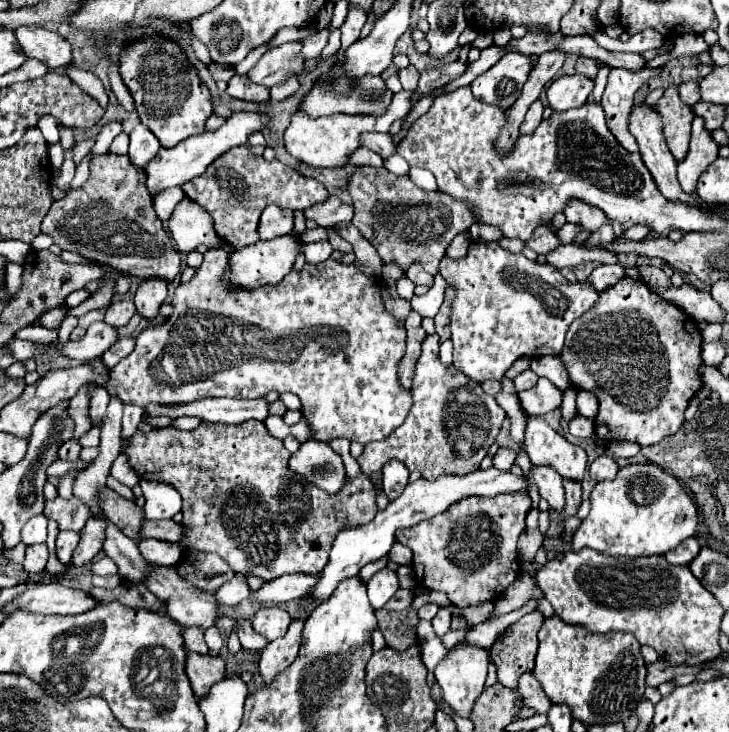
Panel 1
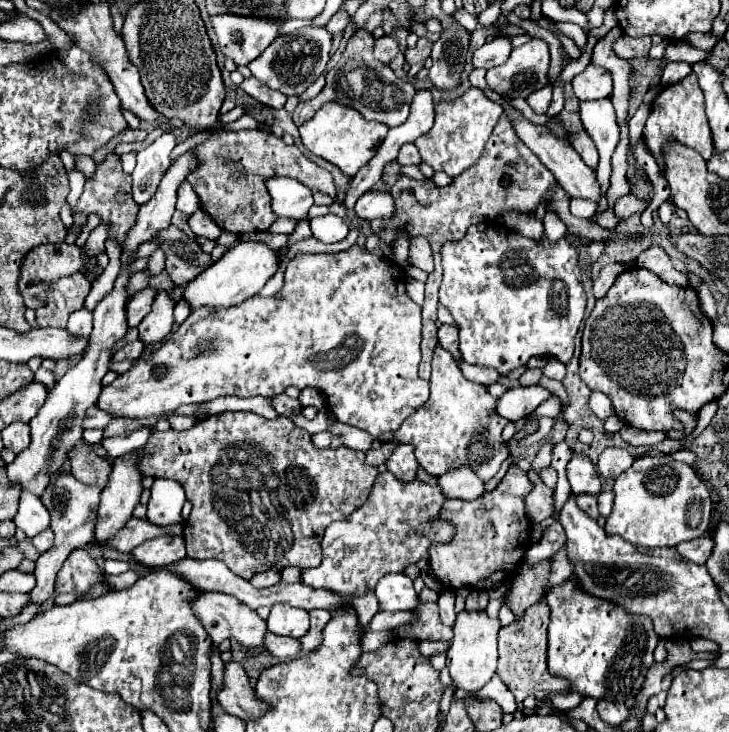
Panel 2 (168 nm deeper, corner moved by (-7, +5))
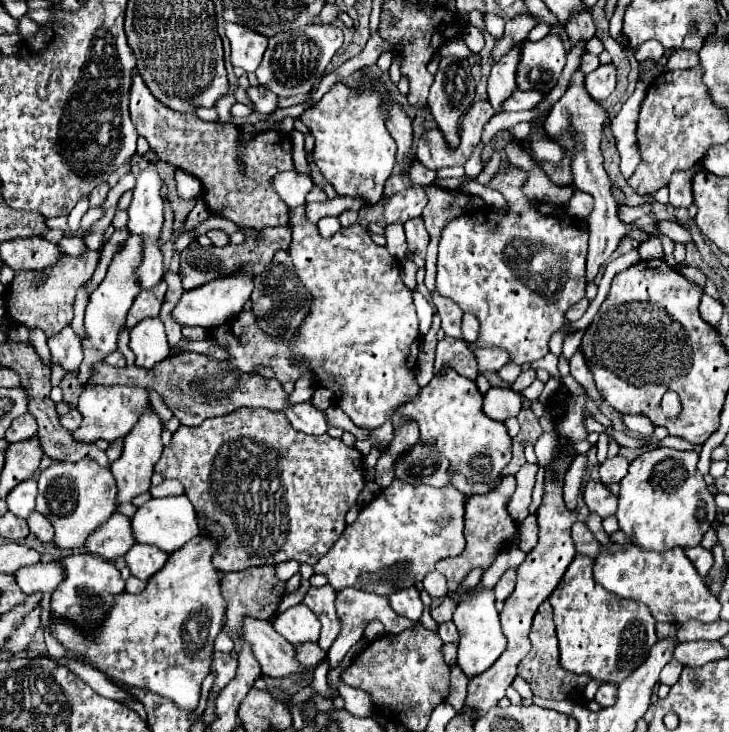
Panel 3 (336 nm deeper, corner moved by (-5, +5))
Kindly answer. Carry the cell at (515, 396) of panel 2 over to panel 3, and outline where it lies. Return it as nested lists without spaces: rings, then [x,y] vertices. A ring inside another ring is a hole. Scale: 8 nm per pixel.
[[[489,388],[481,408],[491,420],[507,420],[521,410],[521,394],[511,388]]]

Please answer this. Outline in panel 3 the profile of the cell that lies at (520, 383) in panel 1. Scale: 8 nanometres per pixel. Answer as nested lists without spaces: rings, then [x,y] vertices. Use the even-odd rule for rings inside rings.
[[[529,368],[529,370],[525,370],[525,372],[521,372],[519,374],[519,378],[515,380],[515,384],[511,386],[515,392],[521,392],[523,388],[527,388],[531,382],[535,380],[535,370],[533,368]]]

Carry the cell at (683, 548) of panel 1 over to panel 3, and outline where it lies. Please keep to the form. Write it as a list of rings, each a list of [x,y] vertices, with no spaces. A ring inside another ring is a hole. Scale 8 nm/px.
[[[695,546],[695,548],[685,548],[685,554],[687,558],[693,562],[693,566],[697,568],[699,576],[701,578],[707,578],[711,566],[713,566],[713,554],[701,546]]]

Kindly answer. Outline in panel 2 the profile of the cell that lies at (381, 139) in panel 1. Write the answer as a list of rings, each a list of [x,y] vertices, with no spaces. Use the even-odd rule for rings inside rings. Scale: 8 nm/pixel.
[[[403,144],[401,150],[399,150],[399,156],[397,156],[397,162],[399,164],[419,164],[421,158],[419,158],[419,152],[415,148],[415,144]]]

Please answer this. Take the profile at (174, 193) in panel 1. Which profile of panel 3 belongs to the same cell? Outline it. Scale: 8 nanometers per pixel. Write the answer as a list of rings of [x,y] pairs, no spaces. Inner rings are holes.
[[[177,170],[175,178],[177,178],[179,196],[185,198],[185,200],[195,200],[197,194],[199,194],[199,190],[201,190],[201,182],[193,174],[189,174],[185,170]]]

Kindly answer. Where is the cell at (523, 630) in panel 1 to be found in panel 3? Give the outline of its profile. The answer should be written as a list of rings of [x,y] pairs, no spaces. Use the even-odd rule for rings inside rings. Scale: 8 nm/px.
[[[543,602],[533,618],[533,628],[531,628],[531,650],[529,654],[519,662],[519,674],[531,684],[531,690],[539,694],[541,698],[549,700],[577,700],[583,698],[583,688],[589,682],[589,676],[585,674],[571,674],[561,668],[559,664],[559,642],[555,634],[555,624],[553,624],[553,608],[549,602]]]

